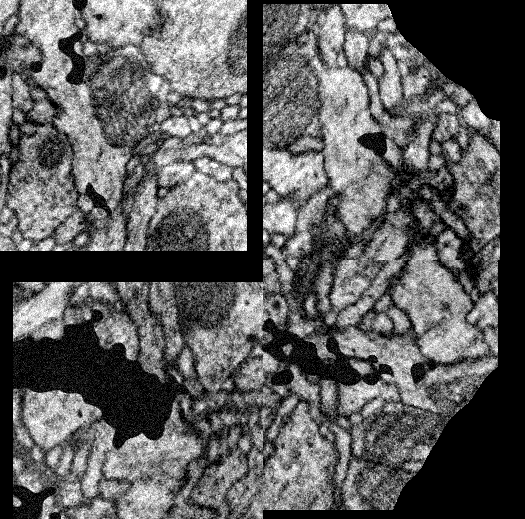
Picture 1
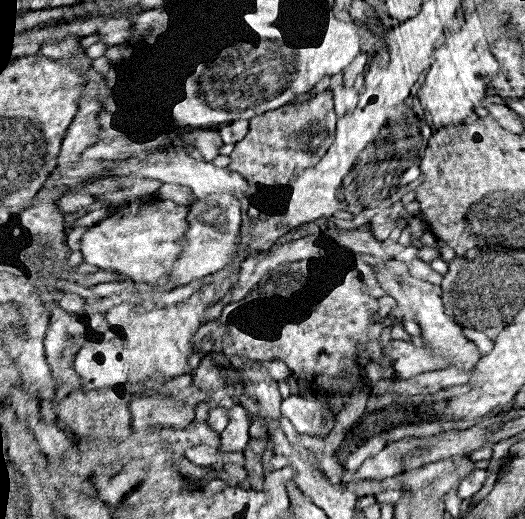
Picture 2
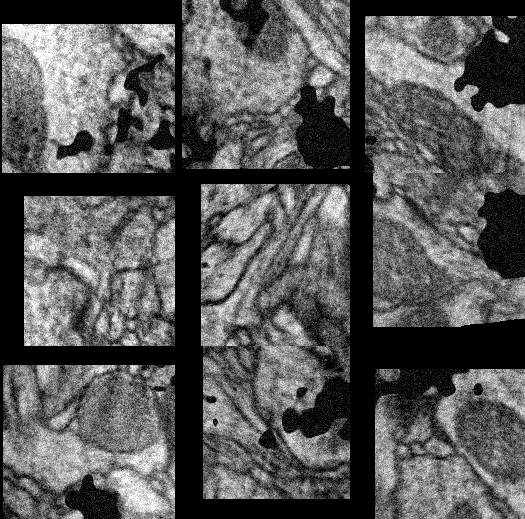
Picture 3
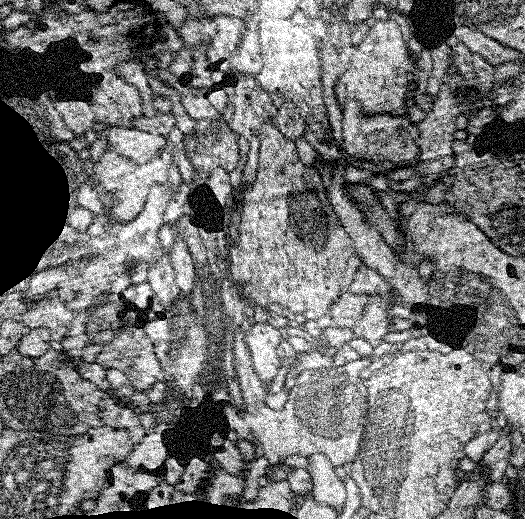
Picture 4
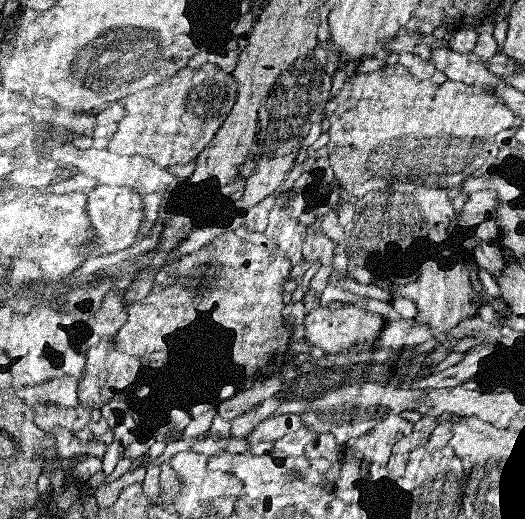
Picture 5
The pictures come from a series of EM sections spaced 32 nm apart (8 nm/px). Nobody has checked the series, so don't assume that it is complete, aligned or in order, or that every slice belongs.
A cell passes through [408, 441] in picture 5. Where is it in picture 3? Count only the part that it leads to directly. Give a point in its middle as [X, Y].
[471, 235]

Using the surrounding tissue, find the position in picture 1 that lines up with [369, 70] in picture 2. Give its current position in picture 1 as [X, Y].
[31, 78]

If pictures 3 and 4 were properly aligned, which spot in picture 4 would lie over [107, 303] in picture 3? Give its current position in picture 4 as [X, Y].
[192, 44]

